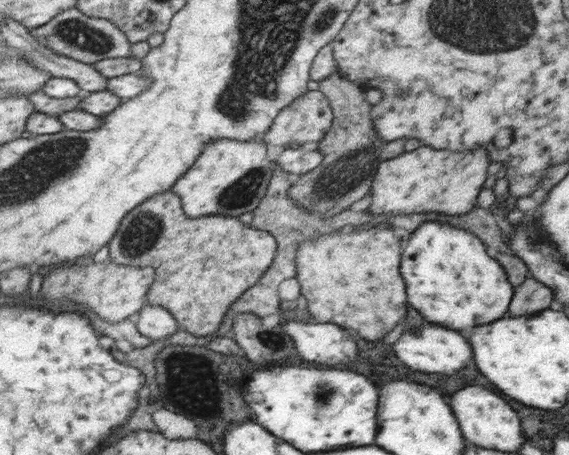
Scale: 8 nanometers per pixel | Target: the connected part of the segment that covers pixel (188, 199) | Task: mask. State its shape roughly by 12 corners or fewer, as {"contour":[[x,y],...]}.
{"contour":[[218,138],[172,190],[193,218],[266,196],[267,144]]}

